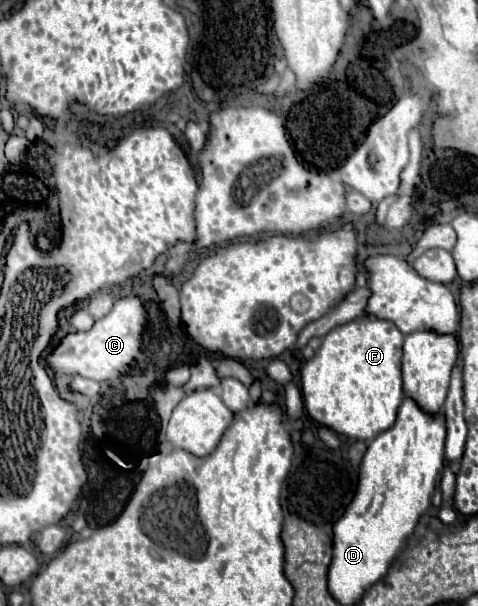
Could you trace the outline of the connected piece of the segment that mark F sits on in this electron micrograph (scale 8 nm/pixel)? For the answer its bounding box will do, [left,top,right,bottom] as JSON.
[301,318,403,440]

